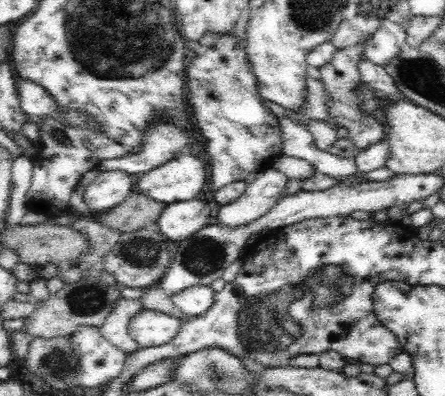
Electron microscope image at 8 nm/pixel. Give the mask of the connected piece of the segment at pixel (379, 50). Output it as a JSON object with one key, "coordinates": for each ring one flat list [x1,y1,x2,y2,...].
{"coordinates":[[382,19,379,28,369,37,362,58,366,61,385,67,402,53,406,32,400,24]]}

